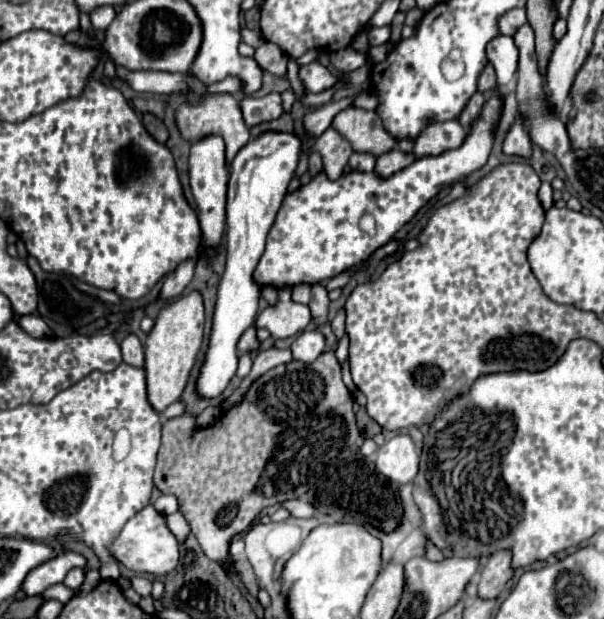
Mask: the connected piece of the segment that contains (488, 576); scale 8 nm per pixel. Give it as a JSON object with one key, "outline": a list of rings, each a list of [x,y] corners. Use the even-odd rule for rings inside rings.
{"outline":[[[511,551],[493,553],[481,571],[481,583],[477,587],[479,597],[485,597],[485,599],[497,597],[505,589],[505,585],[511,577],[513,577]]]}

